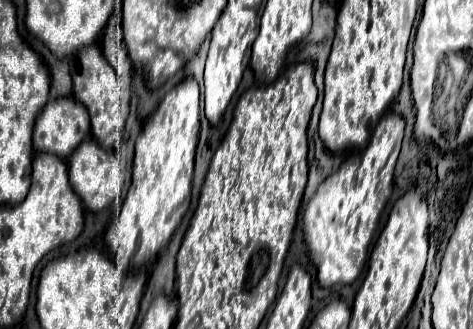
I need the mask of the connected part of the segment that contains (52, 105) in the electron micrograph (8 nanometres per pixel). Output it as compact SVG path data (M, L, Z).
M71 96L45 104L33 124L33 146L39 152L67 158L89 136L87 108Z

